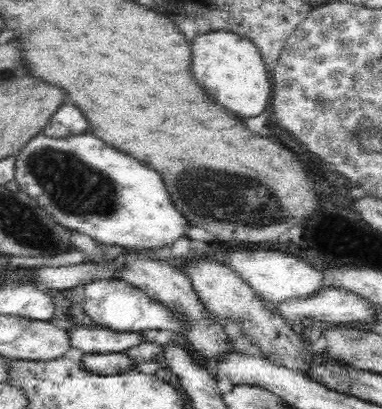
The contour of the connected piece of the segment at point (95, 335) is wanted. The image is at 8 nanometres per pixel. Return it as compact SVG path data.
M74 325L67 329L70 347L81 349L83 355L121 353L129 347L137 347L141 336L135 332L114 332L109 328L89 328L89 325Z

